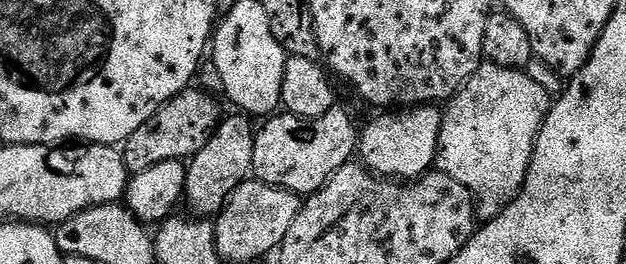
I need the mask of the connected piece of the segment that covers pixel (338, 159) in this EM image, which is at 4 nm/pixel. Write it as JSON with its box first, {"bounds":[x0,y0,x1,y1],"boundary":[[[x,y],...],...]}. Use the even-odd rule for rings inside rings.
{"bounds":[251,108,357,196],"boundary":[[[342,108],[325,112],[320,118],[298,118],[283,112],[278,116],[266,119],[263,127],[258,127],[255,134],[255,147],[253,148],[253,164],[251,169],[258,181],[270,186],[280,186],[282,190],[291,190],[300,196],[310,196],[321,189],[326,182],[346,162],[352,161],[357,154],[357,126],[351,123],[351,118]]]}

